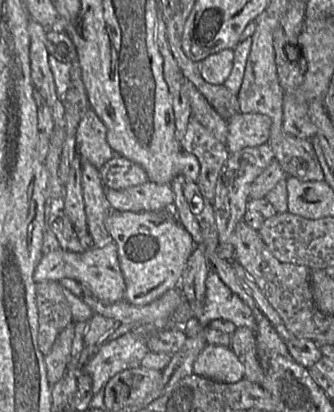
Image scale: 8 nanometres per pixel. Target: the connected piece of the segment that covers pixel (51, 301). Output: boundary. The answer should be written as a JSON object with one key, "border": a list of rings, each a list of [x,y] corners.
{"border":[[[42,281],[36,284],[38,310],[38,346],[46,355],[62,329],[72,322],[70,305],[59,281]]]}

